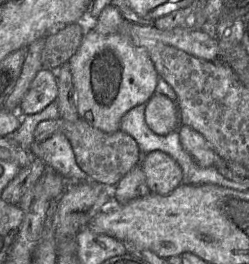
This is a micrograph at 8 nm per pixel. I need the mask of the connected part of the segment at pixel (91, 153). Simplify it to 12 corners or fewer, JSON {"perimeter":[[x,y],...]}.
{"perimeter":[[82,118],[42,121],[40,143],[68,138],[89,179],[114,188],[143,157],[121,130],[105,133]]}

